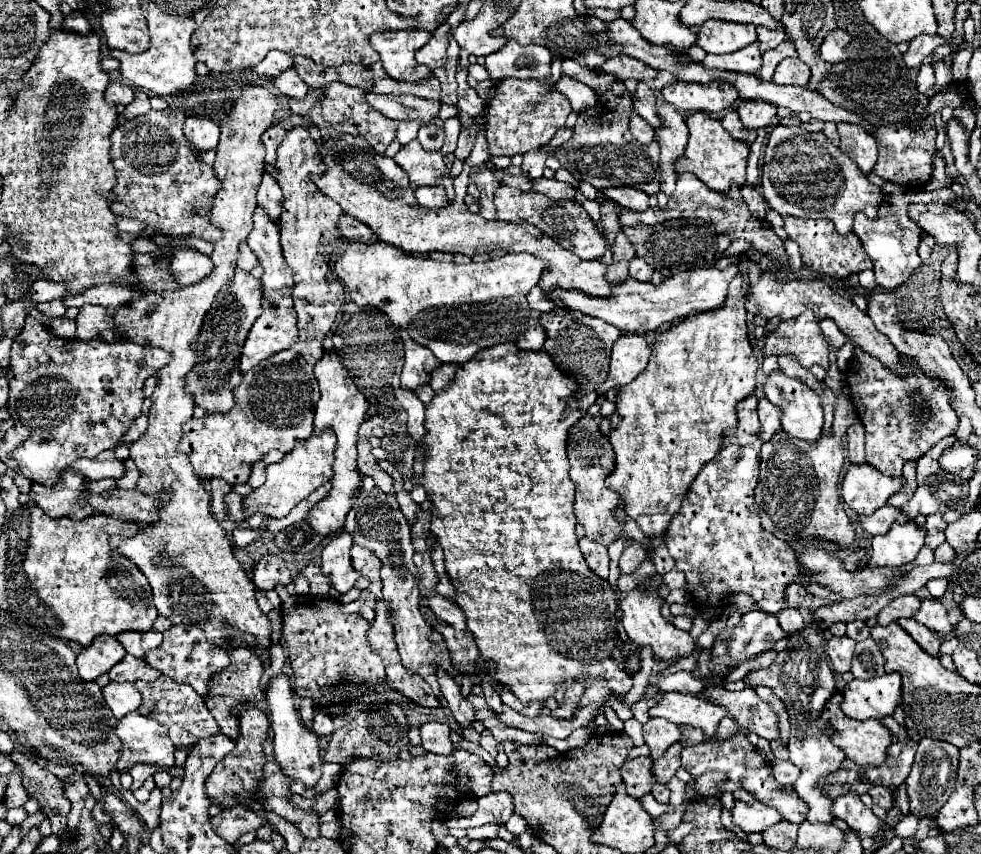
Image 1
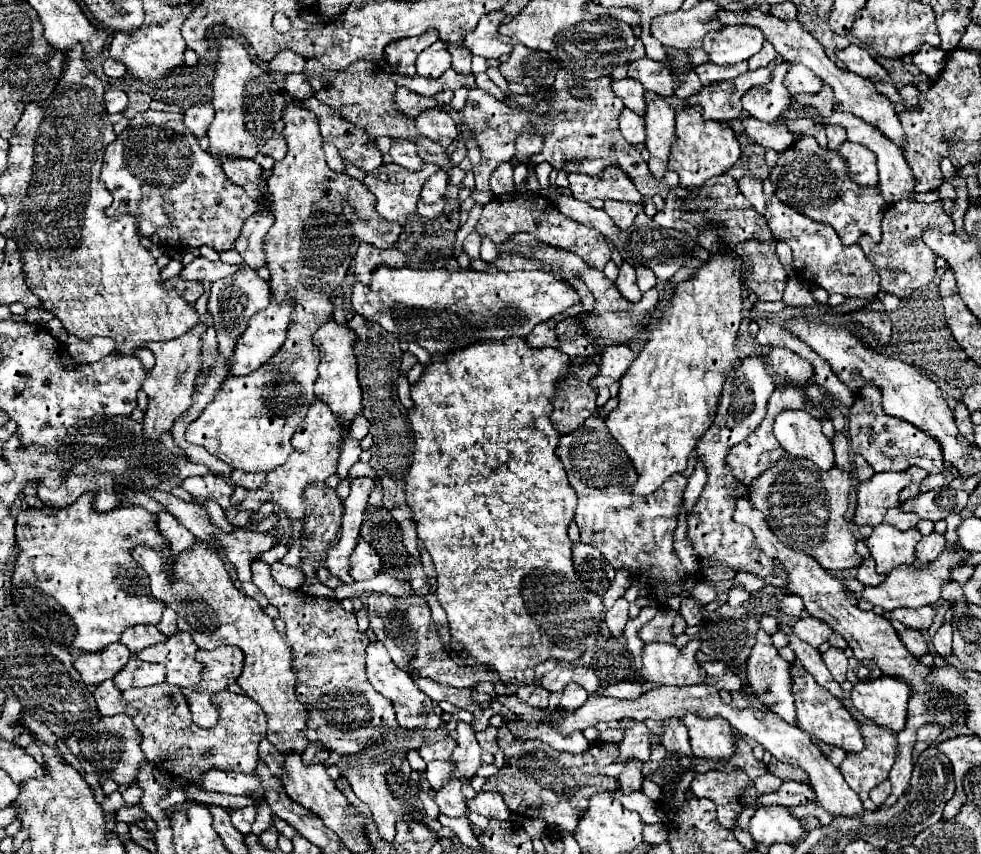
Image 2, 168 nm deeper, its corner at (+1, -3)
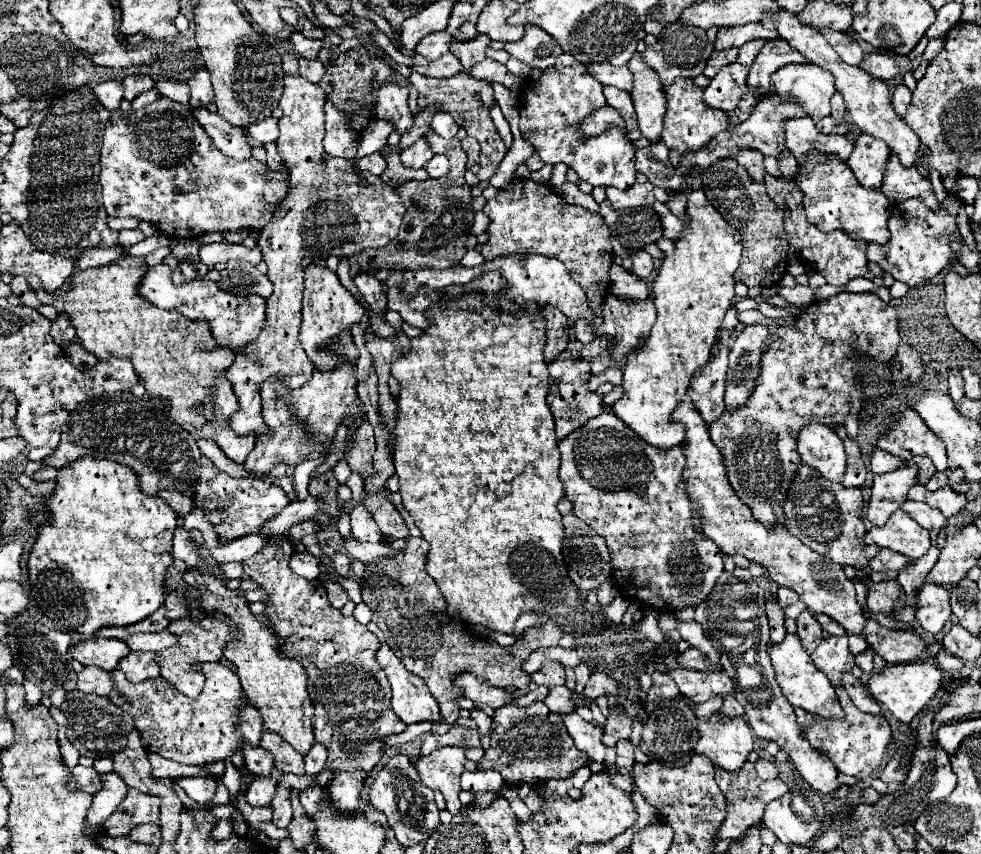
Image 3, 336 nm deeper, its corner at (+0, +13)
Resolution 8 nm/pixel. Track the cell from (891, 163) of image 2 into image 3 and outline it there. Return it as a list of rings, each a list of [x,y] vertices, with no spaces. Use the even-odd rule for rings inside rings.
[[[891,154],[889,164],[887,164],[887,174],[885,174],[885,184],[881,186],[881,192],[893,202],[899,204],[909,198],[919,198],[923,204],[931,210],[937,212],[941,204],[933,196],[931,182],[923,178],[915,168],[901,168],[899,160]]]

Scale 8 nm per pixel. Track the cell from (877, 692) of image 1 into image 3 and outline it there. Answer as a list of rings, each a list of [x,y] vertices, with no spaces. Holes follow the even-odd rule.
[[[911,662],[911,664],[897,664],[887,666],[879,672],[875,672],[867,684],[869,692],[875,700],[879,700],[897,720],[909,724],[927,704],[933,700],[933,696],[943,686],[943,672],[933,662]]]

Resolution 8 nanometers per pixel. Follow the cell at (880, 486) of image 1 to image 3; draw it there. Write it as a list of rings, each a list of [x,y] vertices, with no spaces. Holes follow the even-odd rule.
[[[905,466],[899,468],[897,472],[875,476],[871,500],[865,512],[865,516],[873,522],[873,526],[883,526],[889,520],[889,516],[905,504],[909,488],[917,484],[917,474],[919,474],[917,468]]]

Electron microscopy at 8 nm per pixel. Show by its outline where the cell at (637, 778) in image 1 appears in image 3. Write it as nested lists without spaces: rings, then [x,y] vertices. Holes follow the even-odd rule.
[[[619,740],[617,746],[617,768],[619,772],[631,772],[631,766],[633,766],[633,744],[629,740]]]

